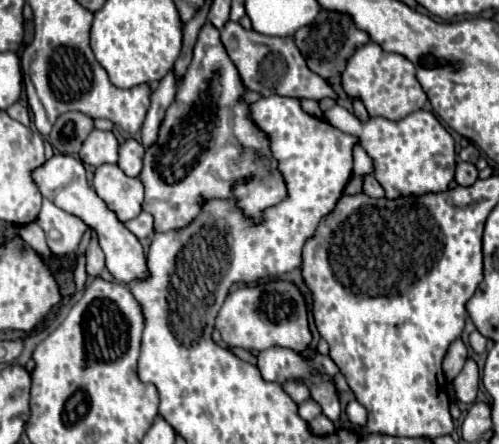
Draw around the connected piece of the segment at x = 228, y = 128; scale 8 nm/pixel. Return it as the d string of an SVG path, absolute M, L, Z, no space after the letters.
M206 23L194 45L192 63L178 85L176 99L160 123L158 137L152 147L146 147L144 153L140 181L144 183L146 197L142 209L154 217L154 231L164 233L190 225L202 213L202 207L212 199L234 199L244 217L260 221L266 209L288 197L288 187L270 151L270 137L252 121L250 103L242 99L244 93L246 87L240 73L220 43L220 31L212 27L212 23Z

